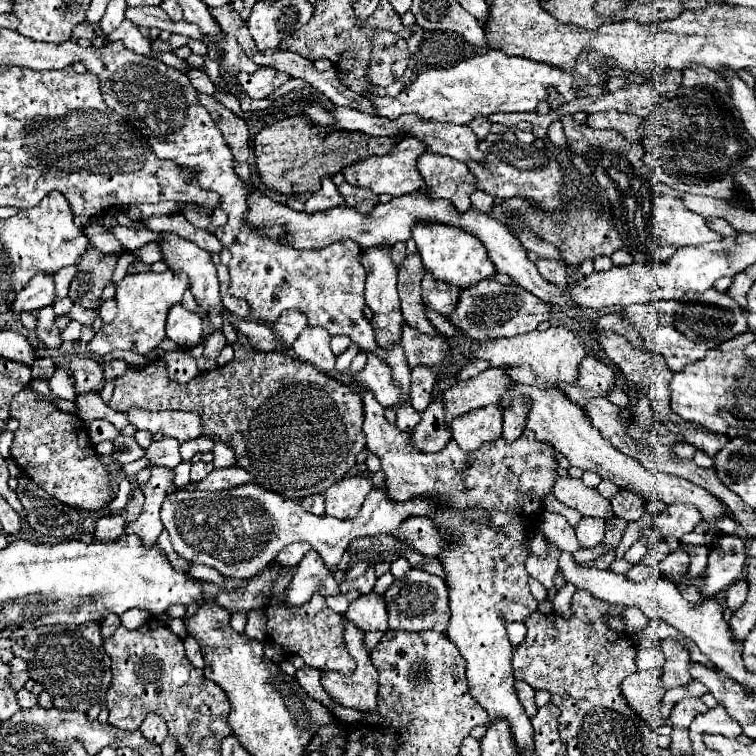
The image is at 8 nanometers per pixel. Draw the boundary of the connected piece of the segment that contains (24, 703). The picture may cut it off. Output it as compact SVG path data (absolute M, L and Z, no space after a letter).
M27 689L17 691L17 697L19 697L21 709L29 709L29 707L35 707L35 705L37 705L37 695L33 695L33 693L27 691Z

